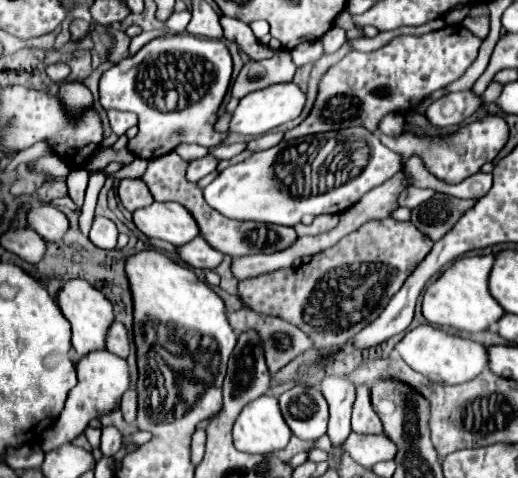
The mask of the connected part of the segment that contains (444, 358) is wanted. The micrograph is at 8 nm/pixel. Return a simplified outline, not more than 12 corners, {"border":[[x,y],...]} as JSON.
{"border":[[428,323],[396,353],[436,383],[470,381],[488,367],[486,347]]}

